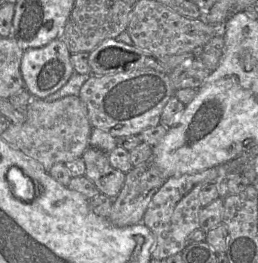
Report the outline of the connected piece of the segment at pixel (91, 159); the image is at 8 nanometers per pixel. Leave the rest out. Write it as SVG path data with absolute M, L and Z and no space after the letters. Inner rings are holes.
M89 147L81 158L86 167L84 176L101 194L114 200L123 187L125 173L113 168L108 160L108 154L97 148Z

